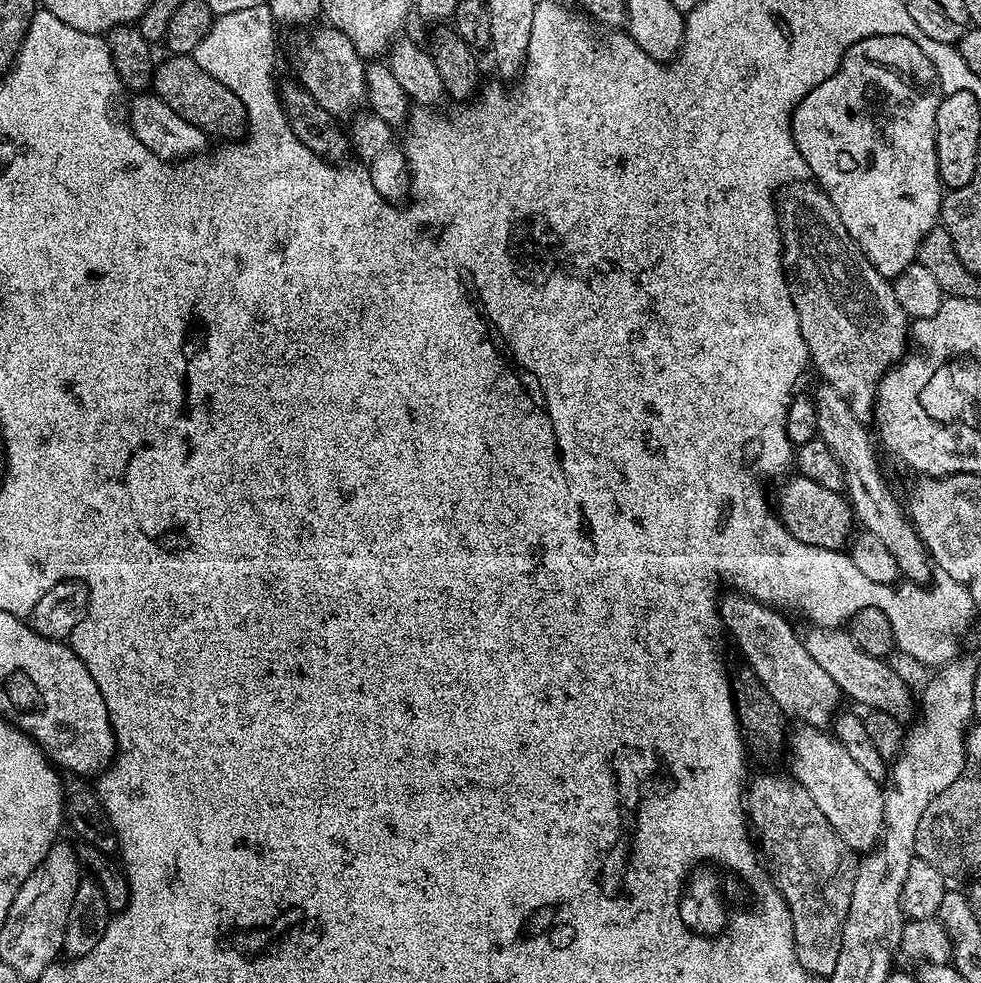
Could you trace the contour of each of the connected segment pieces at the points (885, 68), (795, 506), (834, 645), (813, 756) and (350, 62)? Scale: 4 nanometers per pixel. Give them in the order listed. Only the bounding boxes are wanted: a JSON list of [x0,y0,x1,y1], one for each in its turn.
[[792,36,946,278],[777,474,854,549],[802,627,912,714],[790,726,886,854],[296,27,368,117]]

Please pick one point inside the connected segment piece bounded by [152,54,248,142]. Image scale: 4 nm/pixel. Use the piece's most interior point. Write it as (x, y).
(180, 82)

